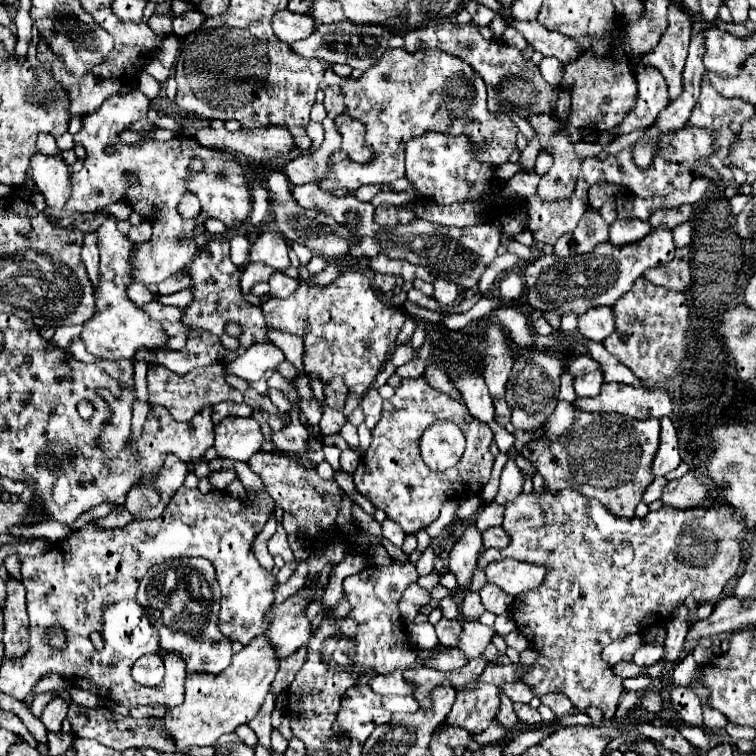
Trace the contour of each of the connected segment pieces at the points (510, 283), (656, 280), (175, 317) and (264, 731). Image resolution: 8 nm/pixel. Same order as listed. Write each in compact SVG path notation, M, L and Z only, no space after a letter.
M508 274L502 282L500 282L500 296L504 299L518 299L526 292L526 286L522 282L522 278L518 274Z
M690 246L676 248L676 256L674 256L672 262L668 262L664 266L658 266L658 268L650 268L642 276L646 280L650 280L652 284L672 288L672 290L678 290L678 292L686 292L692 284Z
M150 302L146 306L142 306L152 320L172 320L172 322L178 322L182 320L182 314L184 308L176 308L176 306L164 306L160 302Z
M270 690L266 702L260 706L260 712L256 714L254 720L248 722L248 726L256 732L258 736L258 742L264 746L264 748L270 748L270 732L272 732L272 726L270 726L270 714L274 710L274 692Z

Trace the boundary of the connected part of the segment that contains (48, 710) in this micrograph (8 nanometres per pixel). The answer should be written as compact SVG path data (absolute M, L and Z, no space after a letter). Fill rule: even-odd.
M56 698L56 700L52 700L52 702L42 710L42 714L38 716L38 720L46 726L48 732L60 732L62 720L66 718L66 714L68 714L68 704L66 704L66 700Z

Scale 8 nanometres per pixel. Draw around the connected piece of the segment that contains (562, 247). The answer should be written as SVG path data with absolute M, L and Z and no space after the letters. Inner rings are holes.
M588 208L576 230L560 236L560 240L554 244L554 254L562 258L588 254L602 242L608 242L608 224L600 218L598 212Z

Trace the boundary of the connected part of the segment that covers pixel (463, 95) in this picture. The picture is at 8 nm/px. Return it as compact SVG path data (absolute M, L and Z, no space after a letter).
M404 48L388 50L388 56L382 56L376 62L376 68L364 72L356 82L326 88L324 108L330 118L348 114L364 122L366 144L374 152L374 158L368 164L338 162L326 168L318 186L332 196L342 196L346 190L354 190L362 184L378 186L404 178L406 142L426 132L466 136L479 148L476 159L494 166L508 162L508 156L516 150L518 128L508 116L496 118L488 112L484 80L470 64L440 50L418 50L412 54Z

